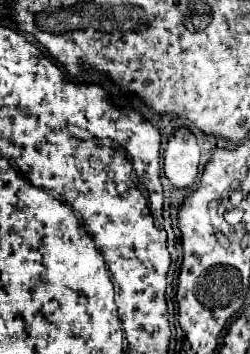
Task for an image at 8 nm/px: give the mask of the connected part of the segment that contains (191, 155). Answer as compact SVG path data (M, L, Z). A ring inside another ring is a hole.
M179 126L165 148L165 176L175 188L191 188L199 174L199 144L195 134Z

